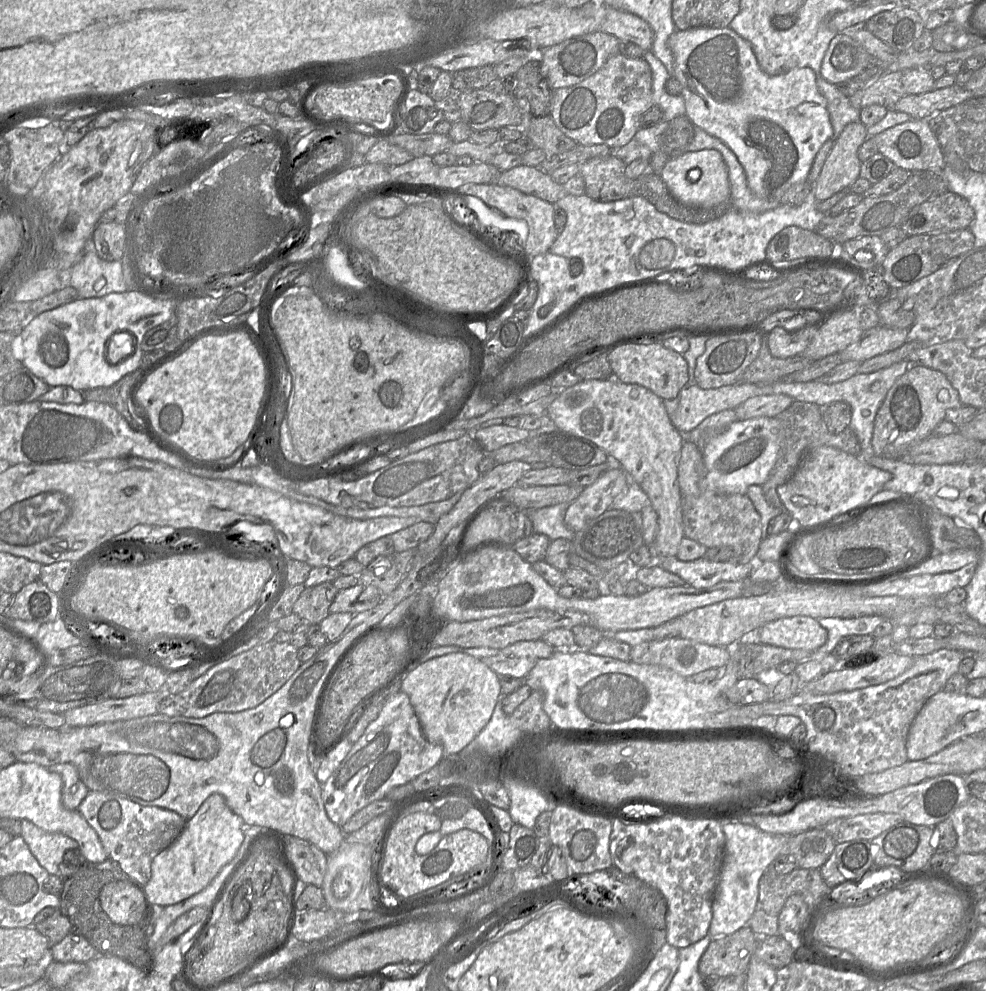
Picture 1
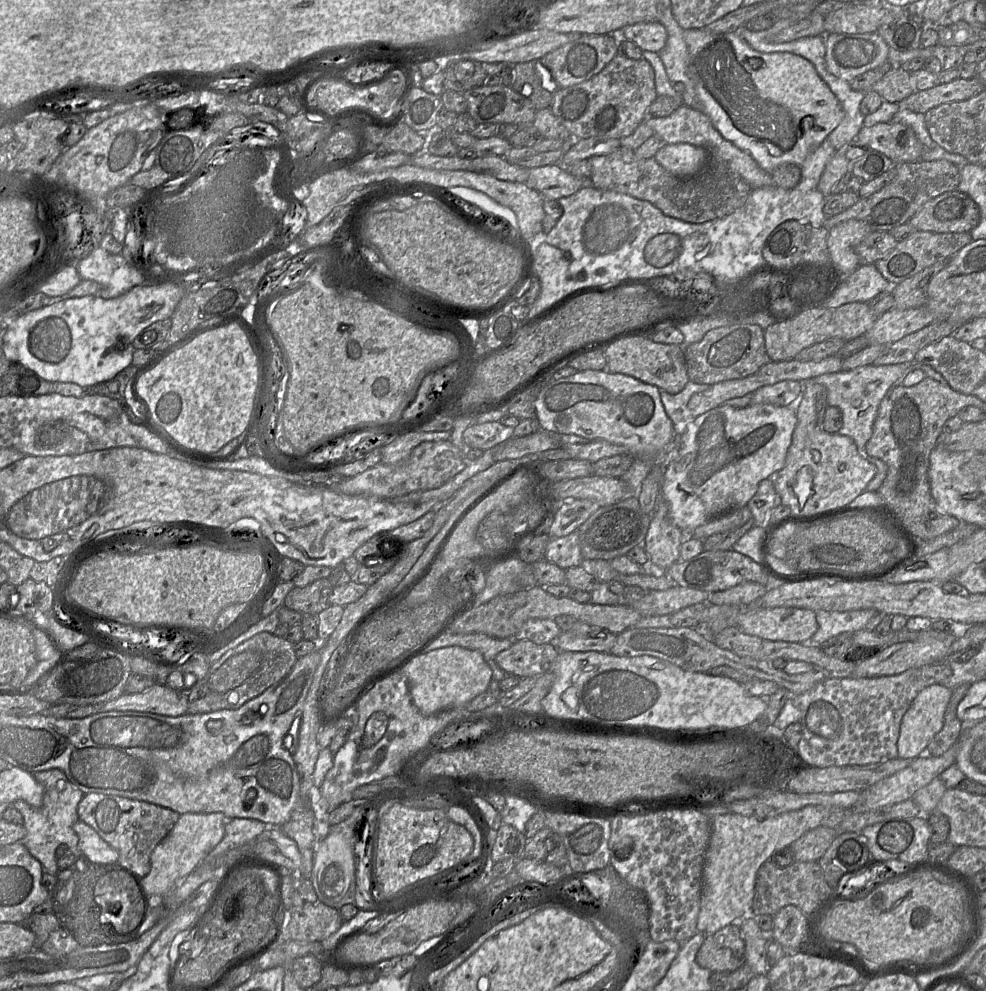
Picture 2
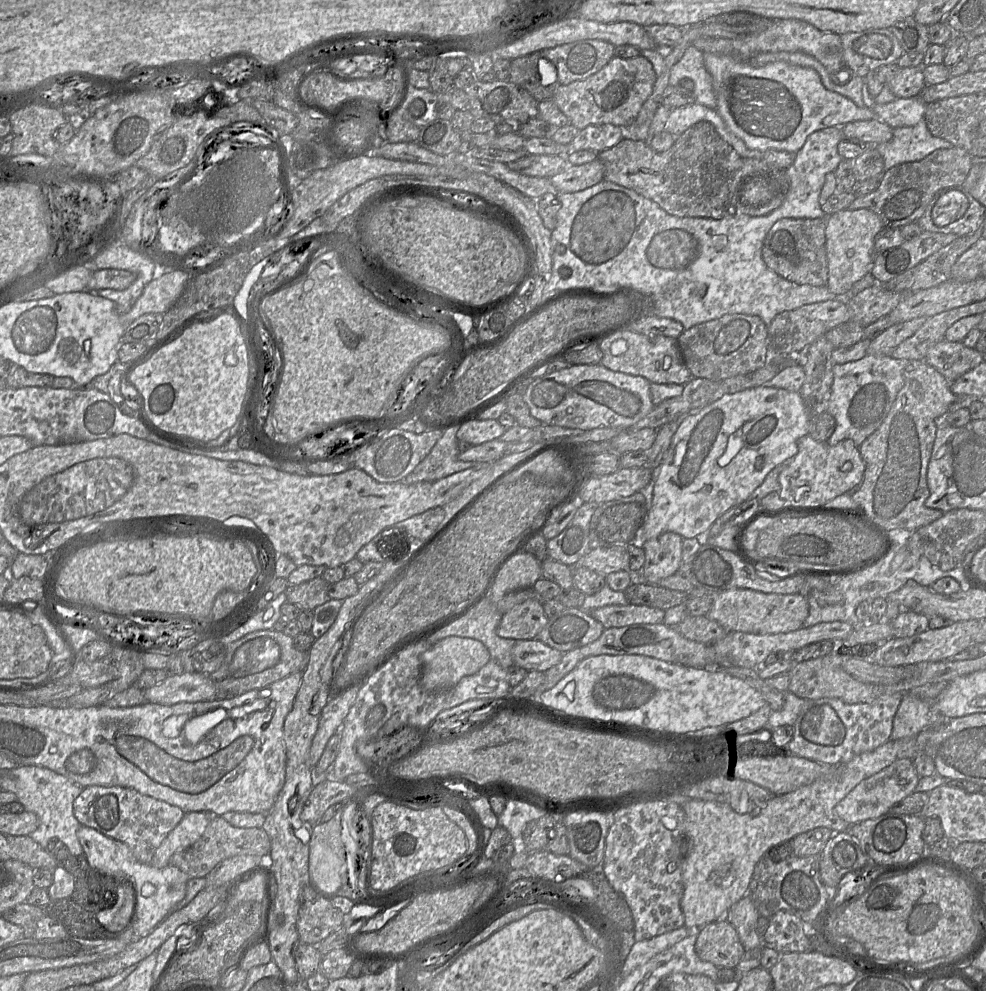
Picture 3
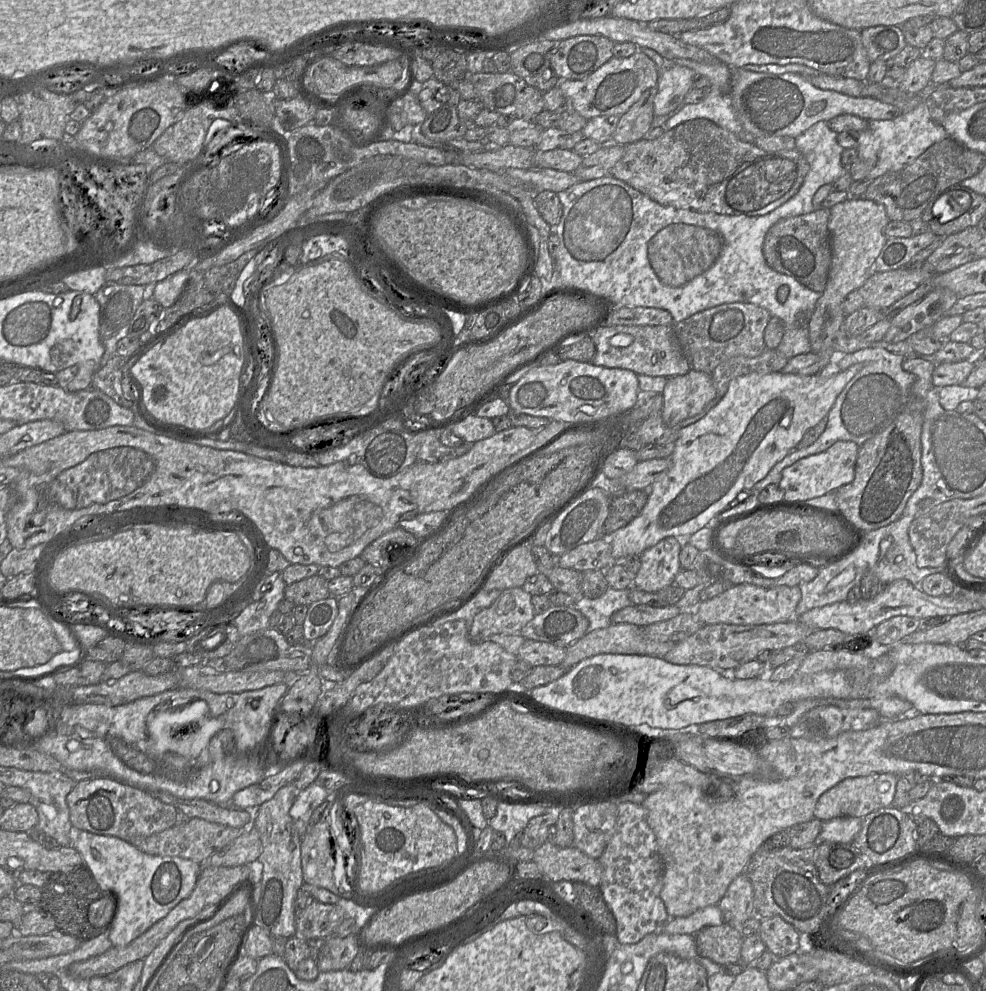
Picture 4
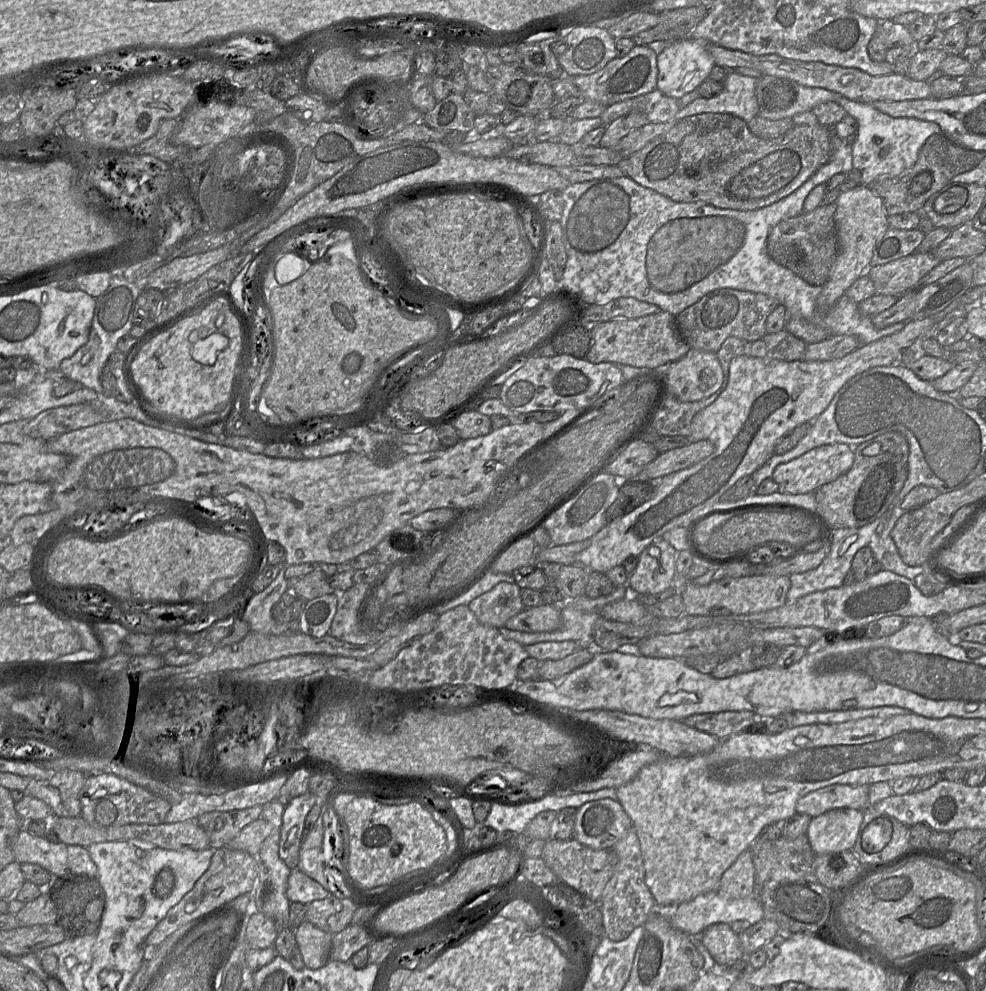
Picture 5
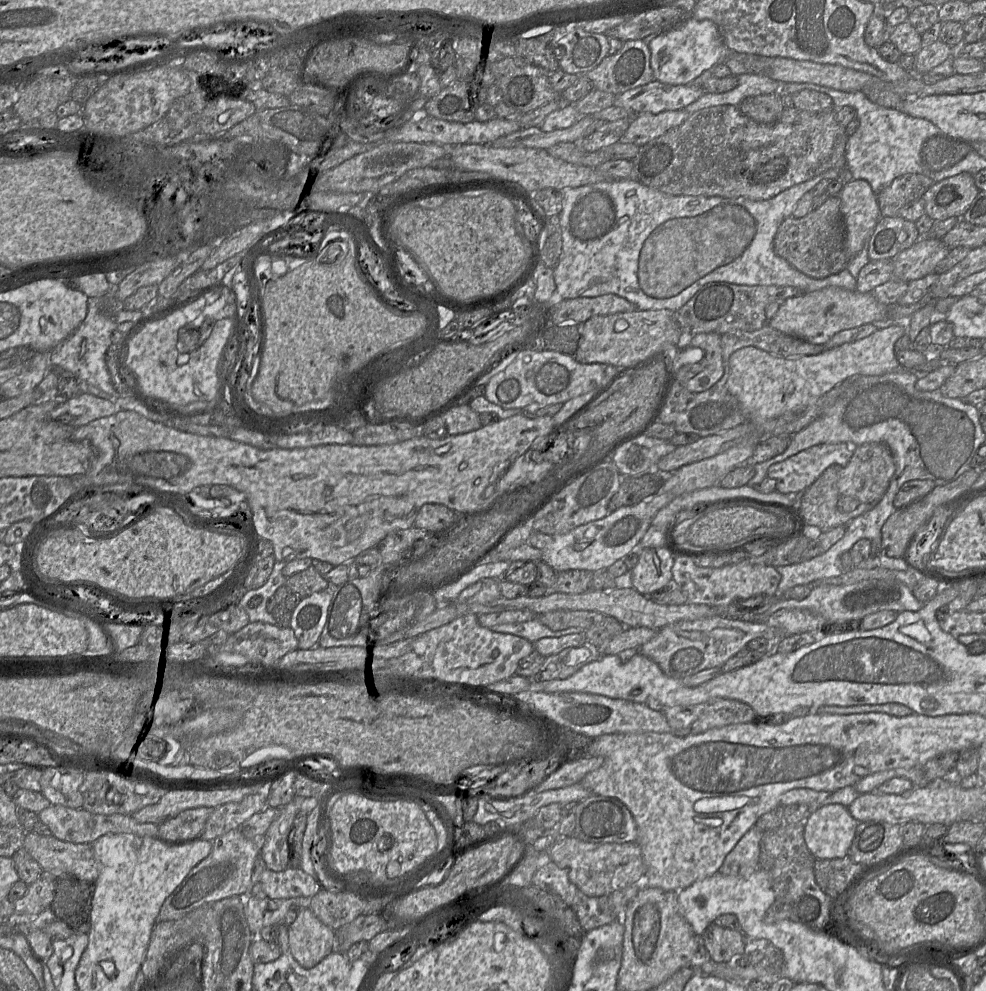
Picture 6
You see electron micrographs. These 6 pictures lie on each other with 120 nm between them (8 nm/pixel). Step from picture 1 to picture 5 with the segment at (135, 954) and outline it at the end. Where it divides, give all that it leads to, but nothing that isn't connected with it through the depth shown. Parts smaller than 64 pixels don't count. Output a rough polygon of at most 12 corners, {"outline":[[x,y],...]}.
{"outline":[[53,877],[45,890],[67,938],[97,934],[96,877]]}

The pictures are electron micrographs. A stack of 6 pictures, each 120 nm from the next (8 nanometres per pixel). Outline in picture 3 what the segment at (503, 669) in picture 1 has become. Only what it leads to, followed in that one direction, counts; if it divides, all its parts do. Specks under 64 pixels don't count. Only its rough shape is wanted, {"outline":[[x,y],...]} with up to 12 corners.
{"outline":[[538,639],[517,640],[513,664],[545,672],[563,653]]}

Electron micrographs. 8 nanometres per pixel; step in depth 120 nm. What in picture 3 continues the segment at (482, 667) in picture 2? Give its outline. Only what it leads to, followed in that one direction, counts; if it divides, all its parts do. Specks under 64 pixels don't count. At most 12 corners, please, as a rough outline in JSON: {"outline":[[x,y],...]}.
{"outline":[[447,637],[421,656],[421,686],[445,691],[490,661],[479,640]]}

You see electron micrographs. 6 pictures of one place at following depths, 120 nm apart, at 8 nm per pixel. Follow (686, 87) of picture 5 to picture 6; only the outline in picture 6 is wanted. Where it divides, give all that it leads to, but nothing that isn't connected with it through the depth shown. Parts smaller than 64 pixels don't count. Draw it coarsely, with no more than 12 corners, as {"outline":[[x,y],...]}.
{"outline":[[690,17],[649,43],[655,80],[687,85],[726,47],[714,22]]}

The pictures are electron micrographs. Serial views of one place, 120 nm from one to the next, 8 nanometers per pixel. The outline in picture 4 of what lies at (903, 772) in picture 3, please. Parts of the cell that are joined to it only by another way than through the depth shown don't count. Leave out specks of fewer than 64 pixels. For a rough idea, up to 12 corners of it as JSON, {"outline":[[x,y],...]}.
{"outline":[[899,776],[847,778],[814,818],[860,817],[892,805]]}

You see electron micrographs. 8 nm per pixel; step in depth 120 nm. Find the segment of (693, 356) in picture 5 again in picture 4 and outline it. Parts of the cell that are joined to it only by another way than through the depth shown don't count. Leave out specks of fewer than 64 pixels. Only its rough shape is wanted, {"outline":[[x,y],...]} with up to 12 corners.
{"outline":[[712,374],[666,378],[661,416],[670,427],[716,397]]}

